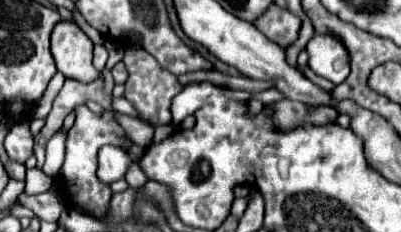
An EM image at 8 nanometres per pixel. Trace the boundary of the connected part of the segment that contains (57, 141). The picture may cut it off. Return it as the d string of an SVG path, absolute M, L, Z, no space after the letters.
M59 130L47 144L47 162L43 166L43 172L47 176L57 176L63 166L63 156L65 156L65 132Z

